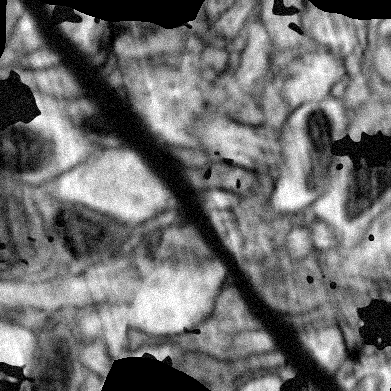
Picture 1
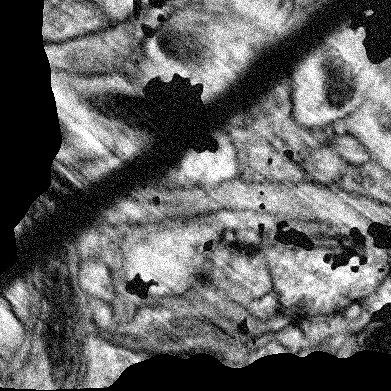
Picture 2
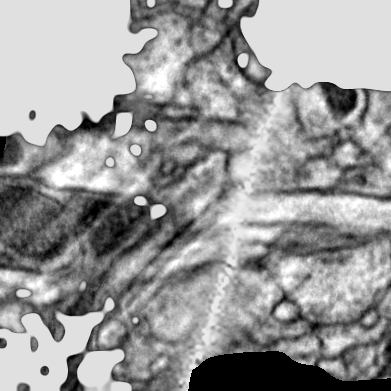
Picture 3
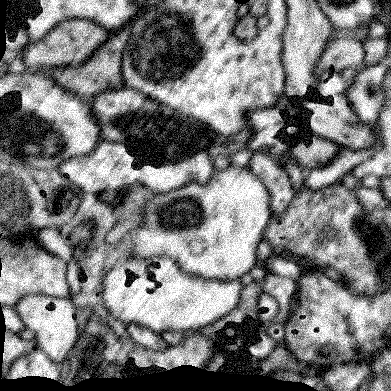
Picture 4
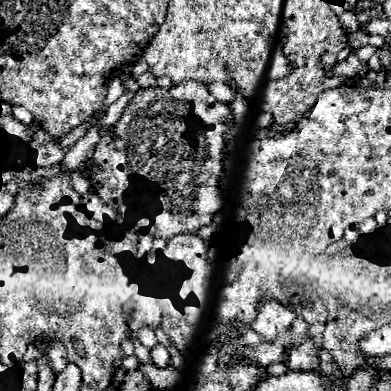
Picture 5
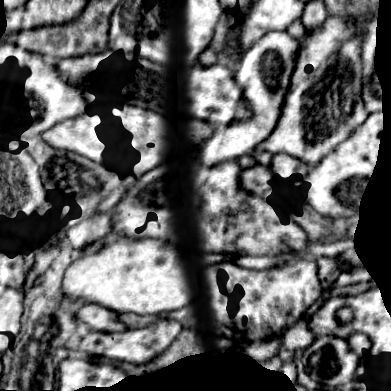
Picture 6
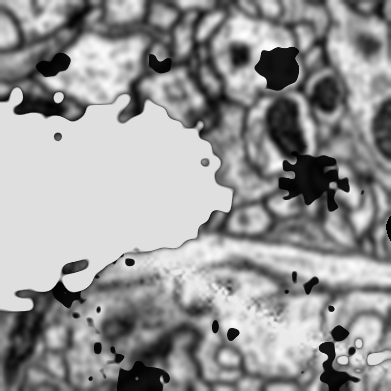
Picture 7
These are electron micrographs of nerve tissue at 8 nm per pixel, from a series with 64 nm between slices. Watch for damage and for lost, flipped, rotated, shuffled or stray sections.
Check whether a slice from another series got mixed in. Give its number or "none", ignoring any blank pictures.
5

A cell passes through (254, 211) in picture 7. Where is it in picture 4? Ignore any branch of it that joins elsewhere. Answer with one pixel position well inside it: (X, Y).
(371, 200)

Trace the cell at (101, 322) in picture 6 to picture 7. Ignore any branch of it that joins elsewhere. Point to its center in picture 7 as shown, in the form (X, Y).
(58, 336)

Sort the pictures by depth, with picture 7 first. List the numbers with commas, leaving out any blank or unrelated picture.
7, 3, 2, 1, 6, 4

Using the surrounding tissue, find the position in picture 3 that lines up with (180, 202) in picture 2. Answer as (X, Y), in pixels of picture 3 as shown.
(191, 253)

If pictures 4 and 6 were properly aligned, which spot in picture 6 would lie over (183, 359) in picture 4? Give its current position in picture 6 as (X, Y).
(154, 341)

